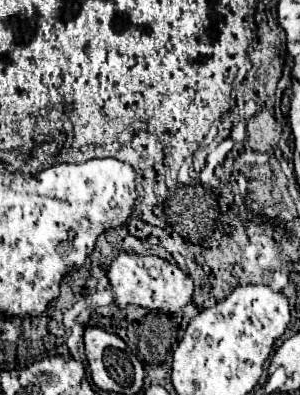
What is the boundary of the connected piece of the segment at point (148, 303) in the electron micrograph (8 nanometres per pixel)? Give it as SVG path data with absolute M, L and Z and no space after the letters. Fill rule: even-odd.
M121 252L109 272L107 278L115 292L115 302L119 306L137 304L149 310L163 310L163 312L179 312L187 302L191 302L193 294L193 280L185 274L177 264L171 264L159 256L141 256L133 252Z

